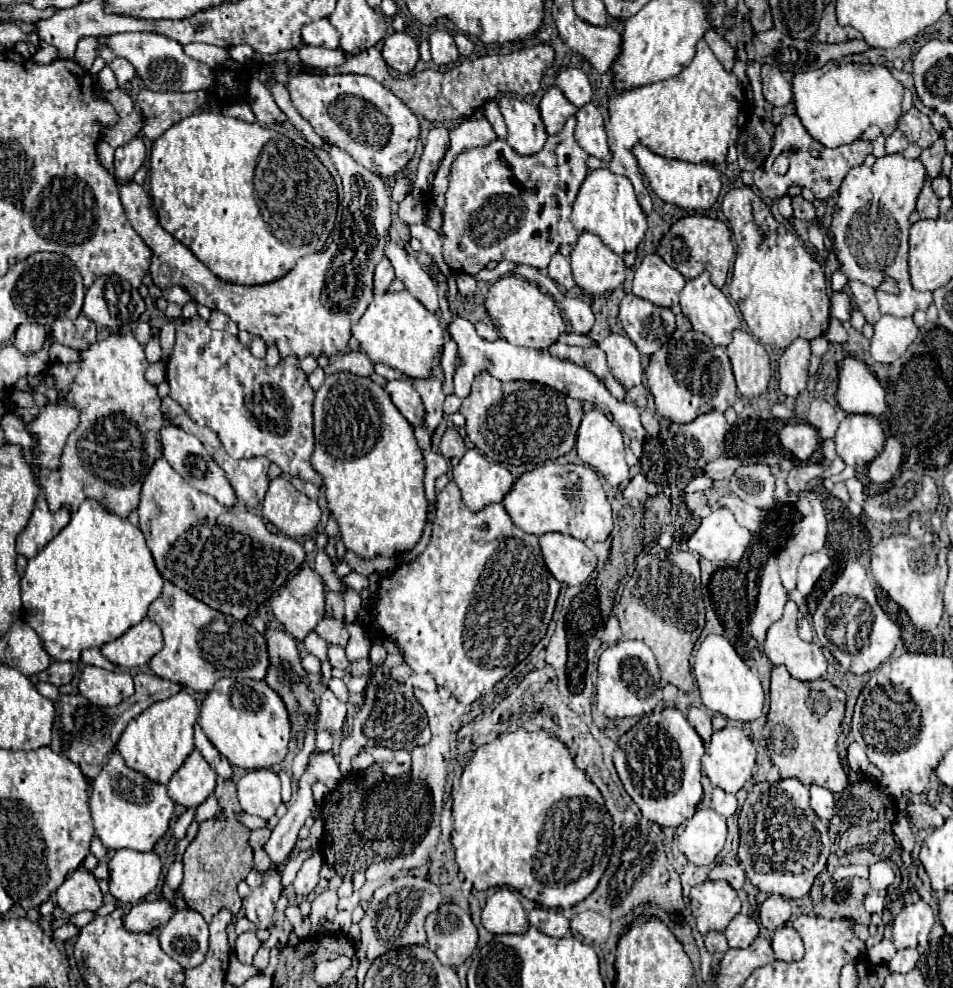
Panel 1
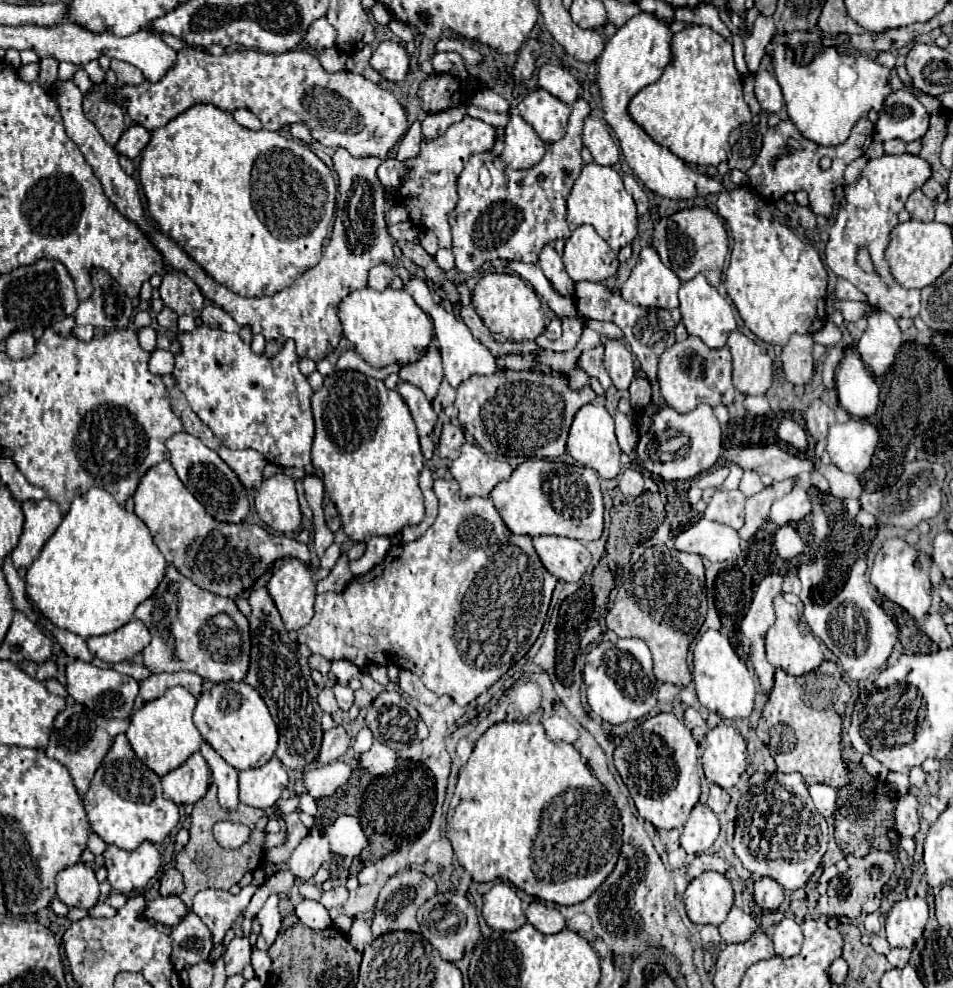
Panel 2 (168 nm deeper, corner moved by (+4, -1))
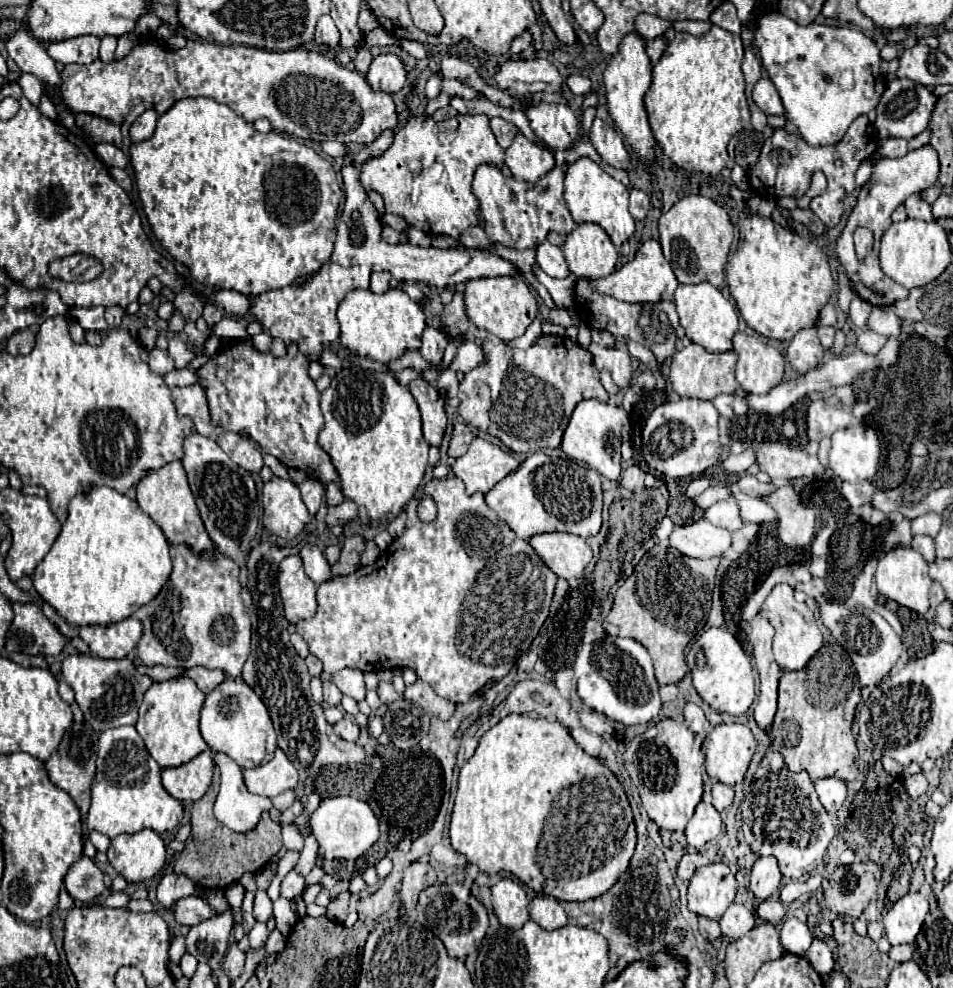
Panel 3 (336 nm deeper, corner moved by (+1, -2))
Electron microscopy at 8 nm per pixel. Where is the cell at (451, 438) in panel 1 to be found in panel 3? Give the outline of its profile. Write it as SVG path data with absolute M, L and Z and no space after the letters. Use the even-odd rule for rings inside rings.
M455 423L455 429L453 429L453 437L451 437L451 443L449 443L449 457L461 457L467 453L469 449L469 443L473 441L473 431L465 425L465 423Z

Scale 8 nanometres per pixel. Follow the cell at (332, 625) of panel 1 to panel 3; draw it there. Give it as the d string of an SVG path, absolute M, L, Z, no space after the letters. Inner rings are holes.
M445 477L445 479L431 479L429 483L425 483L423 491L413 497L407 507L405 507L409 519L405 525L405 531L389 545L389 549L377 559L375 565L371 567L359 567L355 573L351 575L343 575L343 577L333 577L325 583L321 583L317 587L317 613L313 619L303 619L299 621L297 633L307 641L309 651L313 655L317 655L323 663L323 671L325 673L337 673L345 667L353 667L359 671L385 671L385 669L401 669L401 667L411 667L425 683L429 683L433 687L433 691L449 701L455 703L467 703L471 699L473 693L477 693L483 685L487 685L489 681L499 681L503 679L511 667L515 665L515 661L529 649L531 641L537 637L543 621L549 615L549 605L551 605L551 597L553 597L553 589L557 583L557 575L541 561L541 557L535 553L535 549L529 545L529 541L519 539L505 521L501 521L497 517L497 513L493 509L487 507L483 493L475 493L475 495L467 495L465 485L459 477ZM419 497L431 497L437 505L437 517L431 523L423 523L419 521L417 515L417 505L419 505Z

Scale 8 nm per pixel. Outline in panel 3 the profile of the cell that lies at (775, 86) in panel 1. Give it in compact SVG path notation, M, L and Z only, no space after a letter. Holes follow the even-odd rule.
M761 77L757 81L757 85L753 87L753 101L765 115L785 115L781 97L769 77Z

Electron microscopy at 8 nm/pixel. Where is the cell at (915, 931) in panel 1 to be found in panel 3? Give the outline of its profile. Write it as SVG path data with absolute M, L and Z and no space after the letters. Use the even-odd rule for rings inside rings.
M921 893L903 895L883 917L885 933L891 945L913 943L923 919L929 911L929 903Z

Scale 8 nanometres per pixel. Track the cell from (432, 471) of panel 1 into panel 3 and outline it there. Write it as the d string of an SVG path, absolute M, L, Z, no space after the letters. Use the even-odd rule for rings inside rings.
M421 499L419 517L421 517L421 521L433 521L437 517L437 507L435 507L433 499Z

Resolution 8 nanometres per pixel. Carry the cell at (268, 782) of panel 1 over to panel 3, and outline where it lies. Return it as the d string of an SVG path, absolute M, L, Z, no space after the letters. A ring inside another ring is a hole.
M275 749L275 755L269 763L263 763L255 769L245 769L245 785L251 793L265 795L265 797L277 797L279 793L287 789L295 789L297 785L297 769L291 765L283 749Z

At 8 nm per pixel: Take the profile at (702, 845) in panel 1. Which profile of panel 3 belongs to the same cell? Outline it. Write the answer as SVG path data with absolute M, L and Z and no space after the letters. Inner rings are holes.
M701 801L695 809L695 815L691 817L685 835L687 835L687 843L695 849L703 847L707 841L715 839L719 833L723 831L723 823L721 817L717 813L717 809L711 803Z

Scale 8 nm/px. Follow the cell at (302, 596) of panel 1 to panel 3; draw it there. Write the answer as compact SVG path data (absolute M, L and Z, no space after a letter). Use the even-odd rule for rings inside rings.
M299 555L287 557L279 567L277 579L285 607L285 619L289 623L311 619L317 609L315 583L307 577L301 557Z

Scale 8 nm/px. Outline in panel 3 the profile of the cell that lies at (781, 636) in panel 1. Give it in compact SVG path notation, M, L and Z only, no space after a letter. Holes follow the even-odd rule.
M777 585L771 595L761 605L761 613L769 619L769 623L775 627L775 641L773 641L773 653L775 661L785 671L799 671L807 665L807 661L823 647L823 635L817 627L813 611L807 607L807 603L797 603L793 597L793 587L789 585Z

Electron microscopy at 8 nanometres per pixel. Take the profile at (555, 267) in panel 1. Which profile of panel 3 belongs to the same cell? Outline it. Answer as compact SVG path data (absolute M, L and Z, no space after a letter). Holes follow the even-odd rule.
M545 241L537 247L537 263L551 277L567 277L569 275L569 267L565 263L563 251L559 247L551 245L549 241Z

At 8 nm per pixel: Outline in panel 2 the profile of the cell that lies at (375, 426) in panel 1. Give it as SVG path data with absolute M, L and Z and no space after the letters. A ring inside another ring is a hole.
M352 370L334 372L334 374L326 376L324 386L312 394L312 412L314 412L314 422L316 422L316 436L314 436L314 444L312 444L312 464L314 464L314 468L320 468L324 472L324 488L328 492L328 498L338 508L340 522L342 522L342 528L344 528L346 536L352 542L370 542L370 538L374 538L374 536L392 538L392 536L400 534L406 526L420 524L422 518L424 518L424 504L422 504L422 492L418 488L418 474L424 468L424 456L420 452L418 432L416 432L416 426L414 426L412 414L410 414L406 402L402 400L402 396L394 390L388 390L382 380L374 380L374 378L364 376L360 372L352 372Z

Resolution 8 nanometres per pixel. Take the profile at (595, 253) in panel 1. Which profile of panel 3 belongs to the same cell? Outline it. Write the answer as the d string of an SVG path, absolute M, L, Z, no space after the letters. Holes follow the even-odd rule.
M595 223L575 227L563 243L563 253L569 271L579 279L599 279L613 273L619 257L609 235Z

